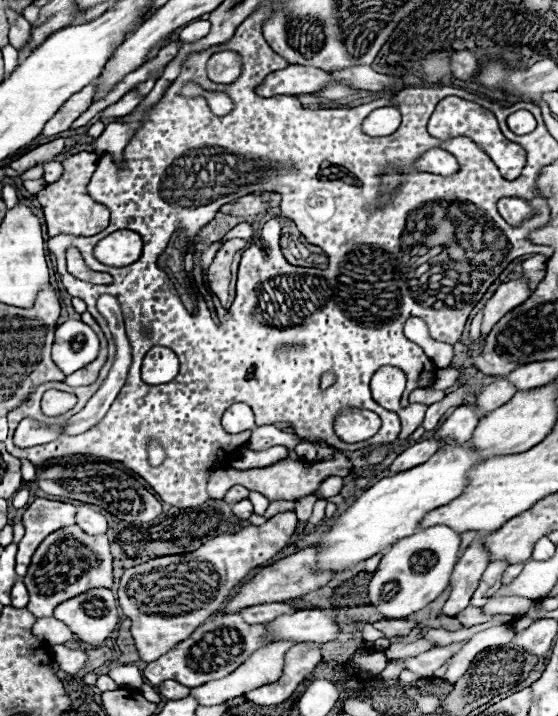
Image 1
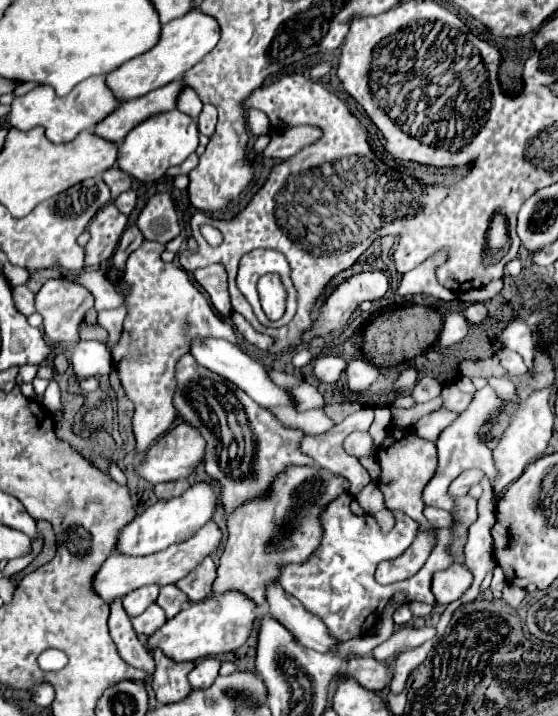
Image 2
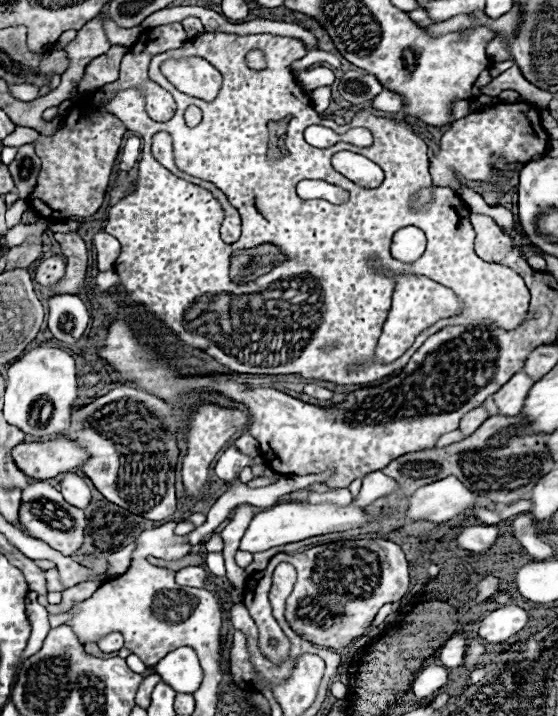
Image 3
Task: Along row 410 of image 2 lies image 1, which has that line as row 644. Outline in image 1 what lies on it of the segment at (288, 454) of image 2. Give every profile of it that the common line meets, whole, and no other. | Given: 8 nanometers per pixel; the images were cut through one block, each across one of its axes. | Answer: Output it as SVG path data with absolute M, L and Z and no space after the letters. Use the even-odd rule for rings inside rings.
M240 614L212 616L212 620L198 626L188 640L176 644L170 652L150 662L144 670L144 678L152 686L162 684L164 680L178 680L188 688L196 688L210 680L228 676L228 672L236 670L244 660L248 660L252 652L256 652L262 646L268 646L270 642L272 640L268 640L268 630L264 628L264 624L250 626L242 620Z

